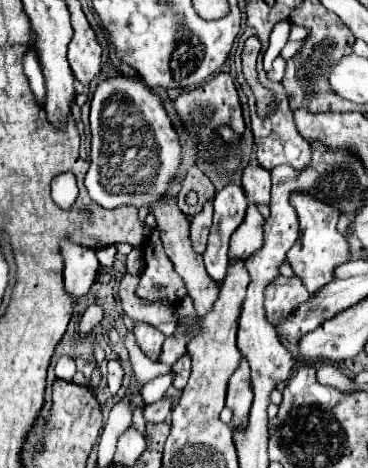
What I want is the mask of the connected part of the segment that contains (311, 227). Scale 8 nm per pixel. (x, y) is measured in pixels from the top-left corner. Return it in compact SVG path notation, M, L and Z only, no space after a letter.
M293 193L293 195L291 195L291 205L293 205L293 209L295 209L297 217L299 217L299 233L301 233L301 235L299 235L299 243L301 243L301 247L291 247L289 253L287 253L287 261L291 263L295 275L305 283L307 291L309 291L309 293L315 293L315 291L319 291L323 285L327 285L327 283L333 281L333 271L335 271L337 265L351 261L351 255L347 255L349 243L347 243L345 237L337 231L339 211L337 211L335 207L331 207L331 205L327 205L327 203L323 203L323 201L315 199L315 197L311 197L311 195L307 195L307 193Z

